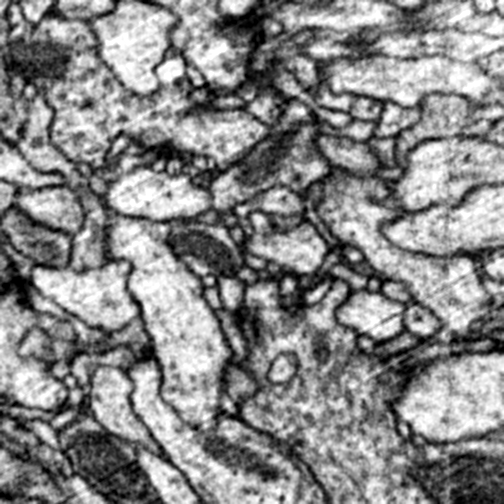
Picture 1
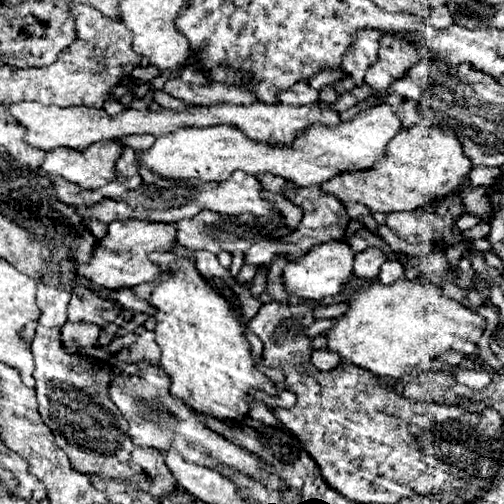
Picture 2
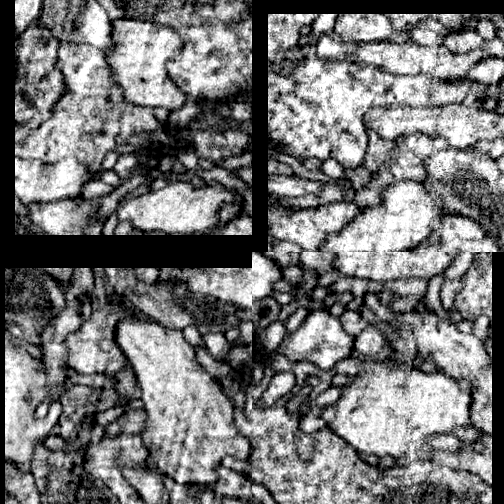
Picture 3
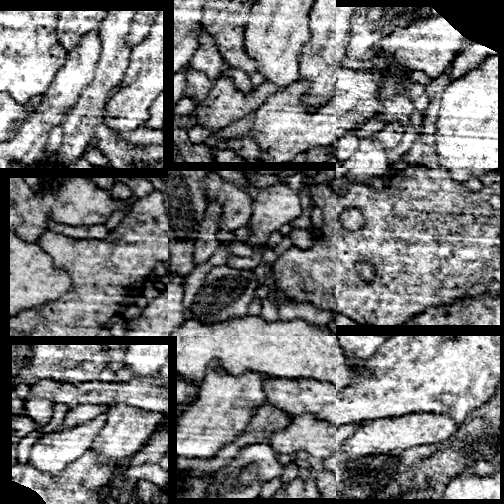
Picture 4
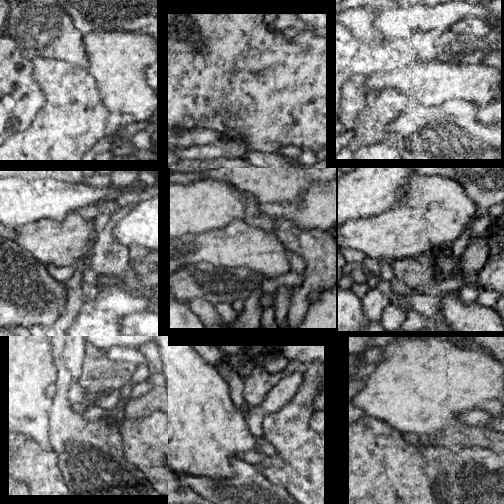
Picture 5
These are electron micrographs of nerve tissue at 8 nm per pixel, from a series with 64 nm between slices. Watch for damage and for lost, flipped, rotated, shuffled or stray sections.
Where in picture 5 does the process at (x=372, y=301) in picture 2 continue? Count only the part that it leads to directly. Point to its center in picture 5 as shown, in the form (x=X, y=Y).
(x=424, y=381)

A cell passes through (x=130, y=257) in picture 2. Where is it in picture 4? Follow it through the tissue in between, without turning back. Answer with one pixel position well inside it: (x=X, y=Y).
(x=225, y=403)

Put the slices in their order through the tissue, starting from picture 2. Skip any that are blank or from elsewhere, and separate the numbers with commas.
2, 5, 3, 1, 4

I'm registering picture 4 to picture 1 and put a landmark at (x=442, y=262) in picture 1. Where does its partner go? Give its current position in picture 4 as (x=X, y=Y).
(x=342, y=94)

